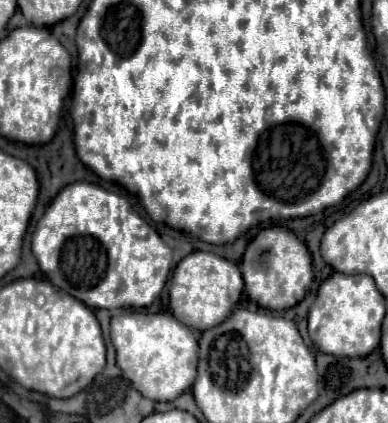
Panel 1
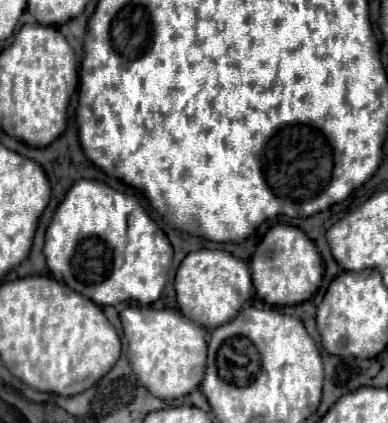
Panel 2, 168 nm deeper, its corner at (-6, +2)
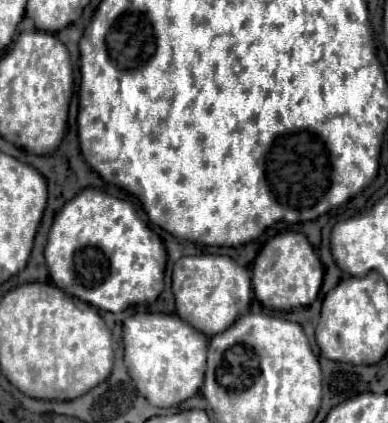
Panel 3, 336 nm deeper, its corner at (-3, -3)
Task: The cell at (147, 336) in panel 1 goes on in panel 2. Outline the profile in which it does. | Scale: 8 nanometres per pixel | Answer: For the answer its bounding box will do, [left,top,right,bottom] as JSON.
[120,307,206,399]

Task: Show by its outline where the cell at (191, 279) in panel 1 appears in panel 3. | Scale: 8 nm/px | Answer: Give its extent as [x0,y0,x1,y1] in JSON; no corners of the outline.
[173,256,253,336]

